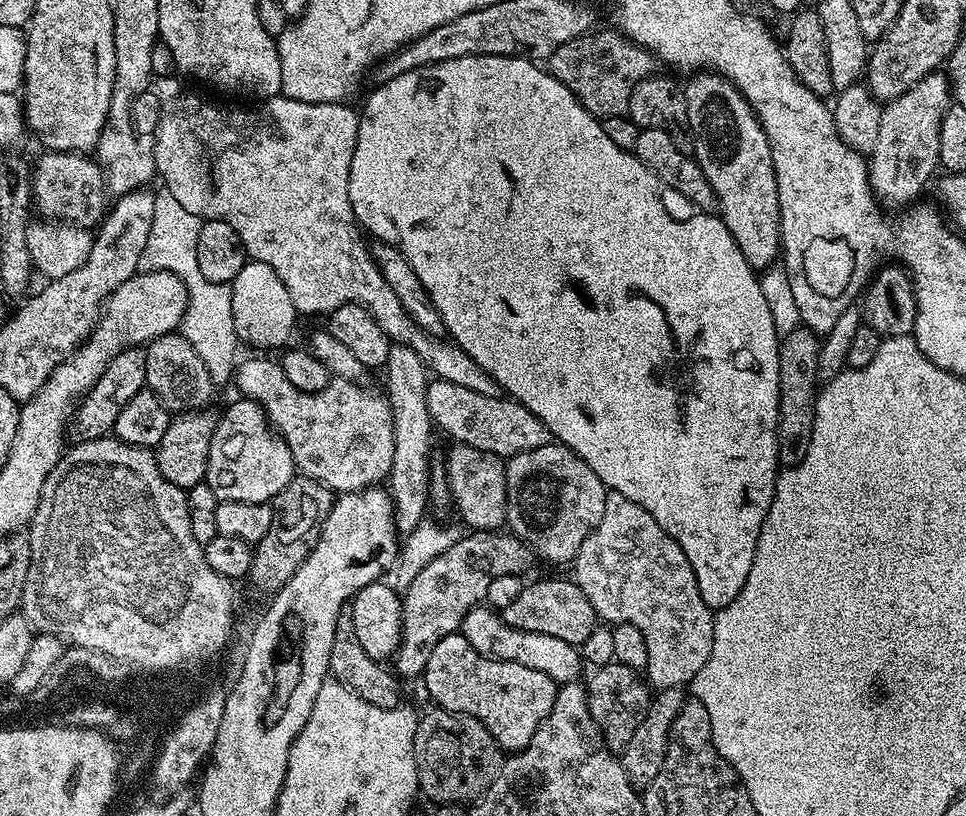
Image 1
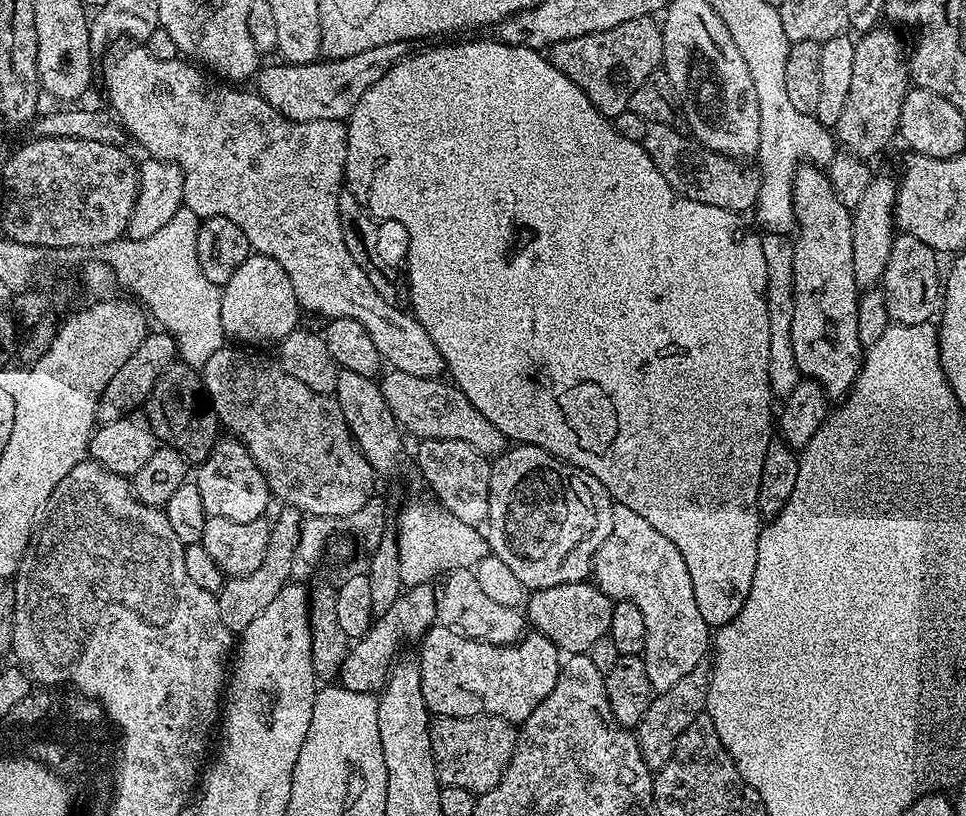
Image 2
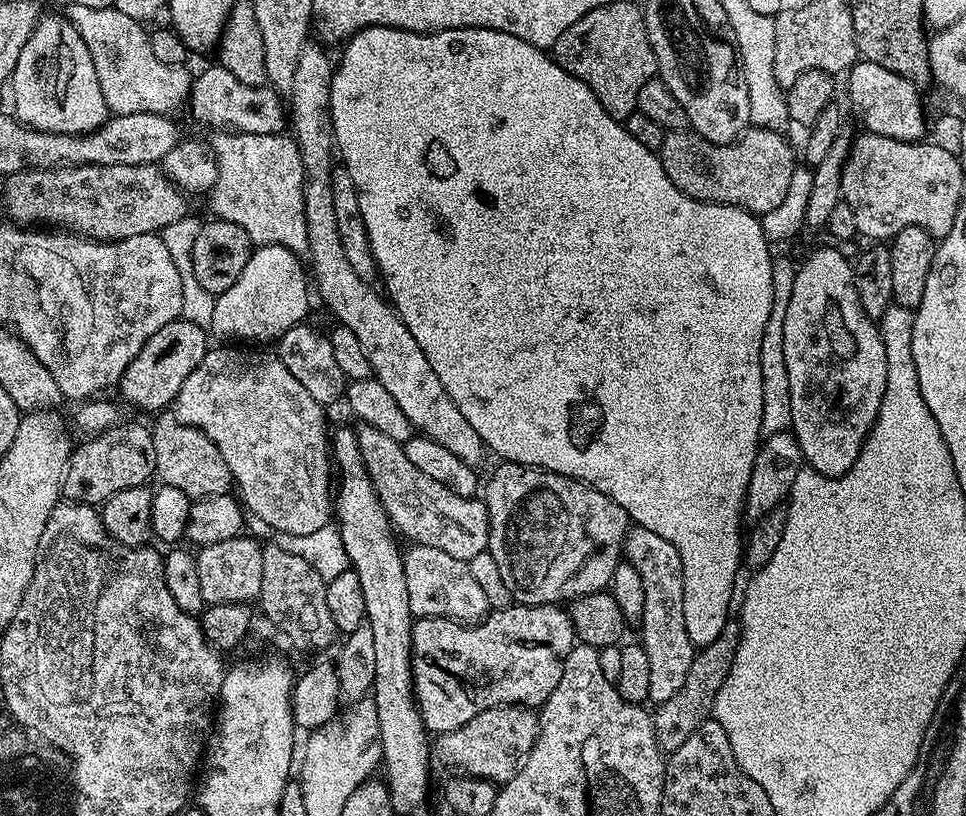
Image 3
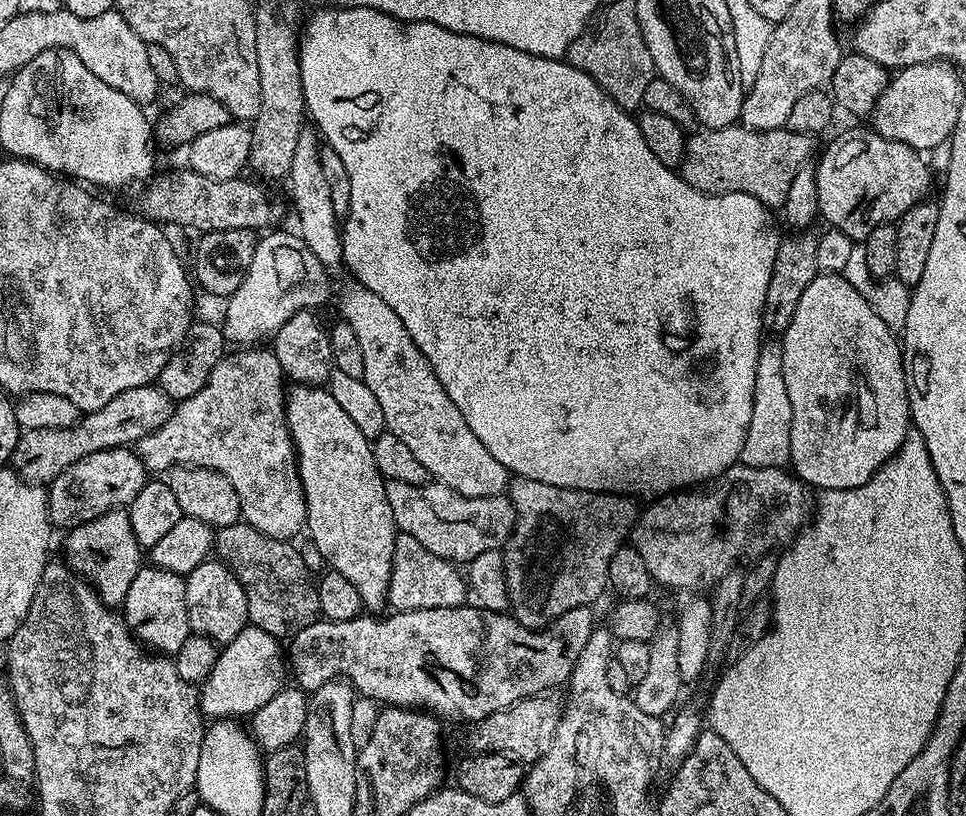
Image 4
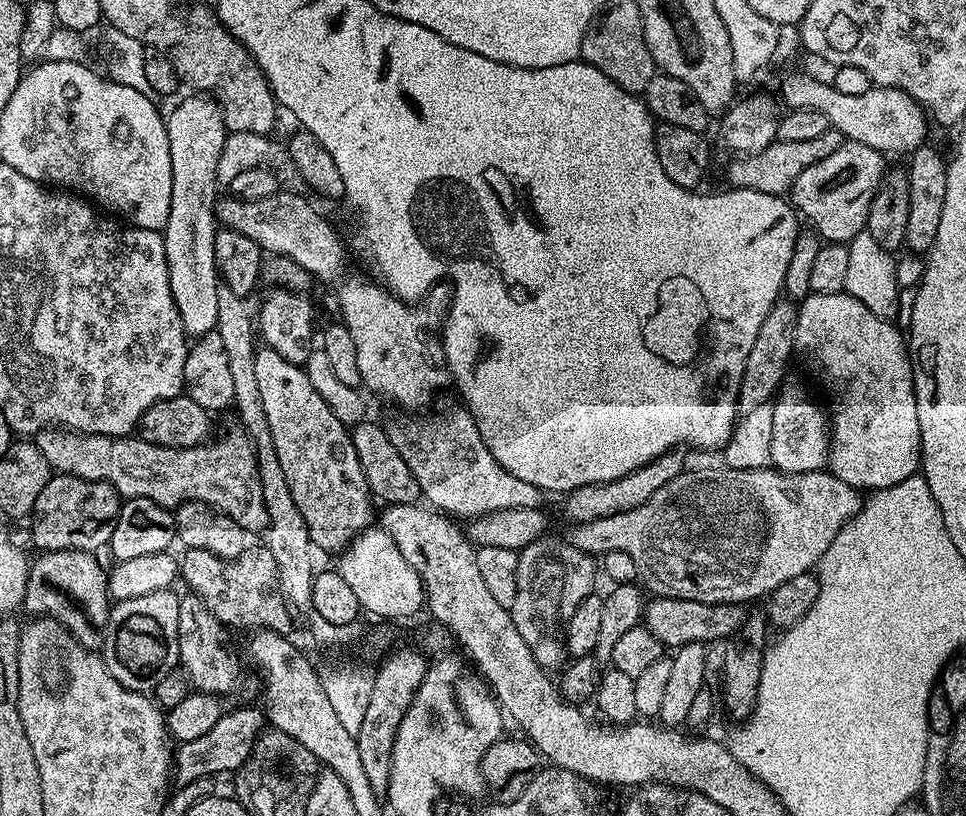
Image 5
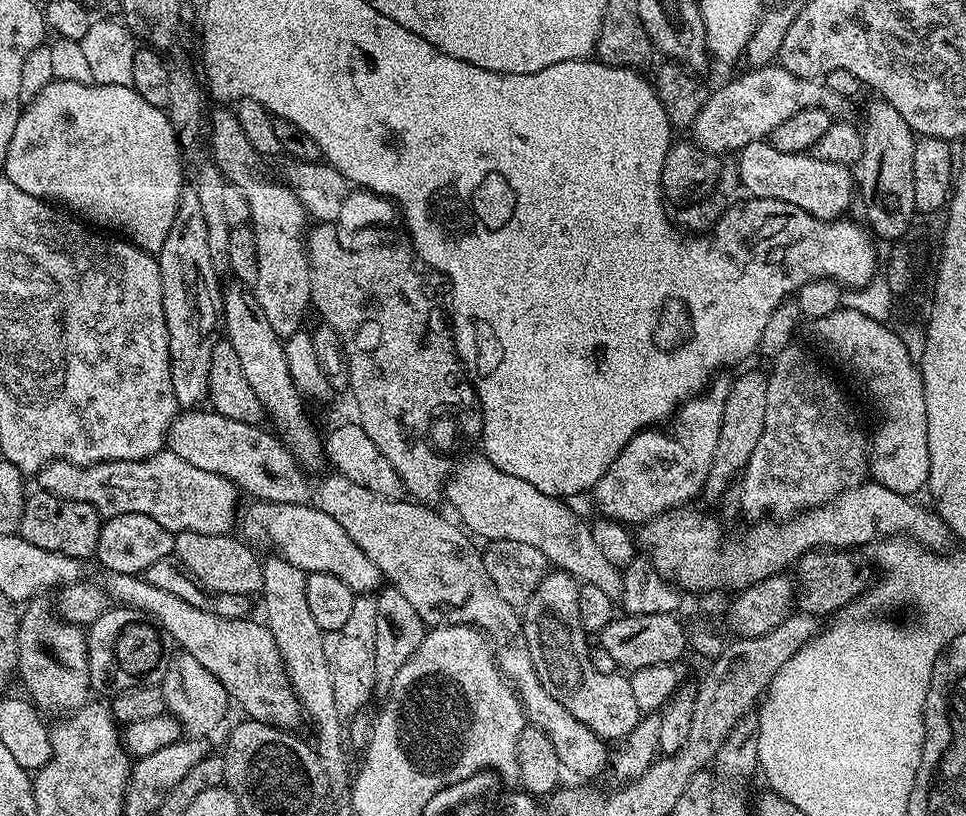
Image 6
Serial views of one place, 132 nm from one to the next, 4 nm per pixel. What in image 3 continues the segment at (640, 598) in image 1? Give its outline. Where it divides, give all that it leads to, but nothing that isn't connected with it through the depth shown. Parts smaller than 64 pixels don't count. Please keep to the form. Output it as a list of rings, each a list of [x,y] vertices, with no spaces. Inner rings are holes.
[[[635,526],[628,529],[622,556],[627,564],[638,570],[642,586],[646,590],[642,643],[646,658],[650,658],[648,700],[657,705],[666,702],[666,698],[673,694],[678,694],[682,682],[686,682],[686,674],[690,674],[690,662],[697,654],[697,649],[690,642],[690,634],[686,634],[686,617],[682,614],[682,558],[678,558],[678,550],[674,550],[674,546],[666,542],[666,538],[654,534],[654,530]]]

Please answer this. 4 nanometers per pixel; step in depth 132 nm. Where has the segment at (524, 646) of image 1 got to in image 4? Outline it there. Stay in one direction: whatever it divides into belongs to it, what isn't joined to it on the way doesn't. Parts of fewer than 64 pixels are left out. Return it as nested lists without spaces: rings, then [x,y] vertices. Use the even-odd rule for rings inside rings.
[[[397,535],[388,587],[388,604],[395,611],[459,608],[469,596],[468,581],[457,565],[450,560],[438,558],[438,554],[430,554],[430,550],[426,550],[426,546],[418,542],[418,538]]]

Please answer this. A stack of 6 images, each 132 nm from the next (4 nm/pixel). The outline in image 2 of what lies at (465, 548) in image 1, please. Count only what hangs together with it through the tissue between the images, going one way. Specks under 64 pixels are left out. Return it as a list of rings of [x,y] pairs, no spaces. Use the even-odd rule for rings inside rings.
[[[431,583],[419,584],[401,592],[386,614],[375,617],[367,634],[359,637],[349,647],[348,656],[342,662],[339,683],[350,692],[379,693],[392,673],[392,665],[401,655],[400,644],[423,641],[429,628],[436,624],[437,589]]]

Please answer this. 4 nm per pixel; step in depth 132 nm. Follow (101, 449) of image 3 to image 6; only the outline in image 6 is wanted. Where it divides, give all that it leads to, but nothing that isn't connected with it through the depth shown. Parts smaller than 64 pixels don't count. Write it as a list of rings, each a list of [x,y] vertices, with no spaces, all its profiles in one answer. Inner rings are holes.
[[[33,491],[24,501],[24,513],[20,519],[18,534],[26,538],[26,542],[34,542],[34,546],[42,546],[42,550],[57,552],[75,560],[84,562],[96,555],[96,543],[102,517],[94,506],[86,502],[63,500],[49,492]]]

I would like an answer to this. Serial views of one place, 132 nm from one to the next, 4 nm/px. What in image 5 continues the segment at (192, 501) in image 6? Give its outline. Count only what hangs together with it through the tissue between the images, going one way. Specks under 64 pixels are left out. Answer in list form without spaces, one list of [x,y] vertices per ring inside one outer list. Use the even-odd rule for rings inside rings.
[[[75,430],[56,431],[60,432],[54,433],[52,440],[41,439],[39,441],[39,446],[40,453],[44,455],[50,467],[57,473],[66,476],[81,476],[87,480],[107,480],[109,482],[120,482],[120,479],[125,476],[125,478],[128,479],[130,483],[132,483],[131,491],[135,493],[135,495],[150,498],[154,502],[158,502],[164,508],[175,509],[176,505],[183,504],[186,500],[203,500],[213,506],[219,505],[223,511],[228,513],[228,517],[234,522],[238,522],[238,526],[242,526],[245,530],[245,533],[248,534],[252,534],[252,532],[257,532],[257,534],[263,533],[268,525],[266,501],[263,497],[262,482],[259,480],[259,466],[258,462],[256,461],[255,446],[250,440],[253,436],[255,436],[254,432],[250,432],[245,435],[243,431],[237,430],[237,432],[226,433],[225,436],[221,438],[221,440],[214,441],[215,439],[213,439],[211,442],[195,444],[193,448],[167,448],[161,444],[151,444],[149,440],[141,440],[132,434],[126,436],[103,436],[102,434],[94,434],[93,432],[78,432]]]

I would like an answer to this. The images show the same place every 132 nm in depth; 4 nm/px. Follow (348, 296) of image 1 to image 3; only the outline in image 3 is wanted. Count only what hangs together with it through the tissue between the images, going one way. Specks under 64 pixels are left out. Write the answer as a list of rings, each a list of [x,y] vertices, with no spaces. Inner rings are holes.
[[[75,2],[69,3],[67,10],[64,10],[65,19],[68,19],[82,40],[93,59],[95,73],[98,74],[98,84],[102,89],[103,100],[107,102],[109,111],[113,115],[125,116],[136,113],[168,113],[175,112],[187,101],[188,93],[192,89],[193,77],[191,71],[183,65],[169,66],[156,59],[151,53],[149,44],[149,31],[145,25],[128,14],[113,7],[88,7],[78,6]],[[220,130],[213,136],[216,137],[210,140],[210,147],[216,156],[218,176],[215,186],[210,190],[211,215],[242,226],[242,230],[246,230],[253,245],[277,244],[286,246],[294,253],[303,253],[308,243],[304,217],[304,167],[302,154],[298,150],[295,139],[291,135],[274,132],[250,134],[231,130]]]

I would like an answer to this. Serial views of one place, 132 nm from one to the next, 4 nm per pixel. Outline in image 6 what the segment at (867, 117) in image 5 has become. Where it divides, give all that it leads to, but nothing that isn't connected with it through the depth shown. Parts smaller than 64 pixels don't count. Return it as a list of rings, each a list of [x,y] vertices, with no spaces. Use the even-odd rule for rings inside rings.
[[[779,66],[751,68],[745,73],[709,95],[706,106],[702,106],[702,114],[698,114],[690,129],[695,143],[707,152],[739,153],[750,142],[768,140],[772,132],[778,130],[786,118],[798,114],[798,110],[821,108],[829,114],[840,114],[836,112],[842,111],[846,104],[845,97],[834,94],[834,90],[830,90],[820,78],[802,78]]]

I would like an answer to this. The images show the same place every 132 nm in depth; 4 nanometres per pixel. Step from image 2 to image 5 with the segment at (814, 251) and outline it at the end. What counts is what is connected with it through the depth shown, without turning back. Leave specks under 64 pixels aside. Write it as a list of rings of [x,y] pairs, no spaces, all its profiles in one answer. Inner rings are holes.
[[[839,292],[838,294],[818,294],[811,293],[805,300],[799,301],[798,307],[798,330],[796,331],[796,352],[804,355],[810,363],[816,367],[816,372],[820,375],[820,380],[824,383],[824,388],[828,391],[828,396],[832,399],[833,412],[830,412],[830,443],[828,445],[828,463],[827,471],[833,476],[837,476],[846,486],[857,490],[875,490],[877,488],[889,488],[898,486],[898,482],[906,482],[906,478],[917,475],[921,471],[920,463],[920,431],[918,430],[918,402],[914,394],[914,382],[912,381],[912,363],[908,357],[908,346],[906,336],[903,331],[900,332],[897,326],[891,320],[878,318],[878,314],[870,314],[858,298],[854,298],[848,292]]]

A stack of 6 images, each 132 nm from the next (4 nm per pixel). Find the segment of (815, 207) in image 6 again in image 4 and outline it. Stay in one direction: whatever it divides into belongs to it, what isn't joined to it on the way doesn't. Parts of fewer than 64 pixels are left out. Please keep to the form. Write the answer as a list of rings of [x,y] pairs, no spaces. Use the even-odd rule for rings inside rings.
[[[871,127],[852,128],[836,136],[828,144],[816,164],[816,186],[818,188],[819,219],[825,220],[828,228],[837,228],[853,242],[862,242],[878,226],[899,220],[910,206],[929,195],[932,188],[932,172],[924,165],[925,157],[916,149],[902,142],[882,138]]]

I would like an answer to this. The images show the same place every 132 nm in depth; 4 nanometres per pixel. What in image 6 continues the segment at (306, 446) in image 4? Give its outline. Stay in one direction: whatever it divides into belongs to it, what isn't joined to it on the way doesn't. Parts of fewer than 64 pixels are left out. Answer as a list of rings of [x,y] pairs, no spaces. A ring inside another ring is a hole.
[[[232,282],[222,292],[224,310],[222,313],[222,332],[234,346],[238,354],[238,362],[242,365],[242,374],[246,374],[246,382],[250,382],[250,390],[263,406],[267,419],[273,420],[275,431],[282,434],[282,439],[292,451],[294,459],[305,470],[313,470],[325,459],[321,433],[312,429],[312,420],[304,409],[305,397],[296,389],[294,378],[286,366],[284,340],[274,334],[274,326],[266,319],[266,313],[258,302],[255,291],[247,284]]]

